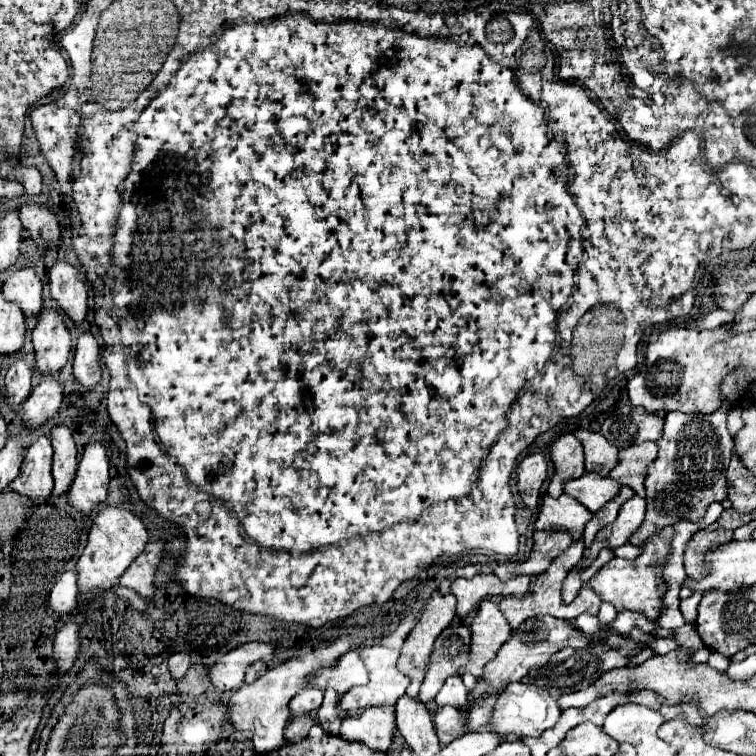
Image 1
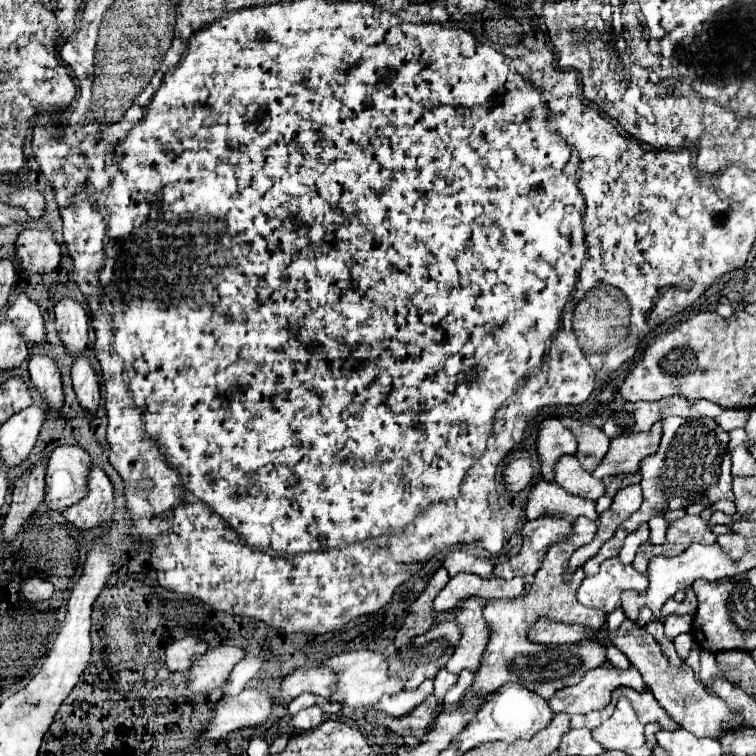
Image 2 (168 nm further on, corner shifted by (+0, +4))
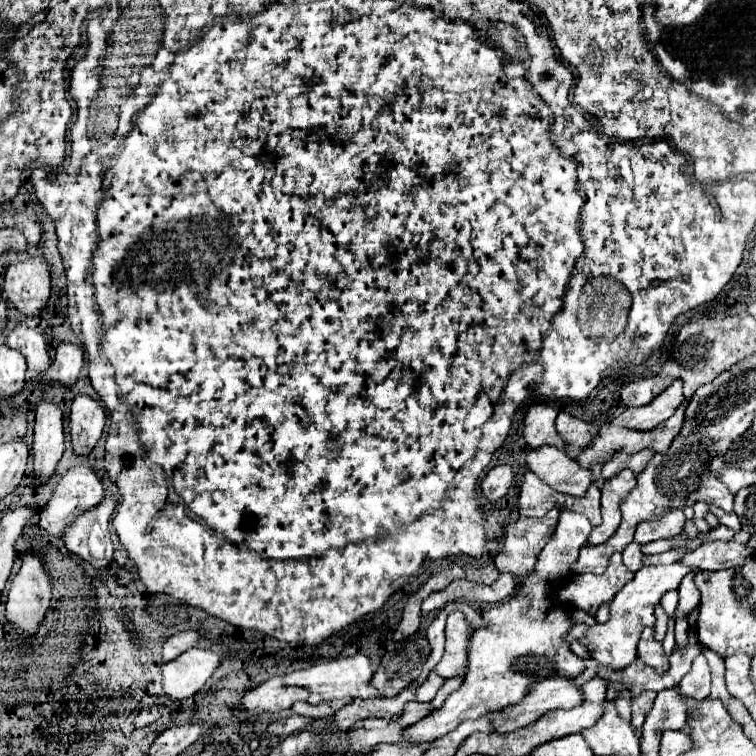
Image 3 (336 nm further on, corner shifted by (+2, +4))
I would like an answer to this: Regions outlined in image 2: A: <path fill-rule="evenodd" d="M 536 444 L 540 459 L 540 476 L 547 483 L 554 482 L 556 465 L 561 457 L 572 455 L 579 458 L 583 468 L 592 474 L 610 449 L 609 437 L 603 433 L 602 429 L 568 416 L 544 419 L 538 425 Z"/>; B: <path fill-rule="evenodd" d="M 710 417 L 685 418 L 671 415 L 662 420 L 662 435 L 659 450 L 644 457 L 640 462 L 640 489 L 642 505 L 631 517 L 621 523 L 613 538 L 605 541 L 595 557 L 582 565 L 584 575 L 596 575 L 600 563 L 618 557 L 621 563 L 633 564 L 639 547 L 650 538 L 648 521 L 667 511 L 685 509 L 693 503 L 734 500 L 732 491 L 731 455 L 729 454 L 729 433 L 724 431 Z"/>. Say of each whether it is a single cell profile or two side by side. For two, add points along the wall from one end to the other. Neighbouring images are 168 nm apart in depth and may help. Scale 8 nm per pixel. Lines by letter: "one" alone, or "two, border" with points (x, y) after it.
A: two, border (560, 418), (559, 421), (576, 439), (577, 448), (574, 455)
B: two, border (647, 523), (643, 522), (623, 540), (617, 553), (618, 556)

